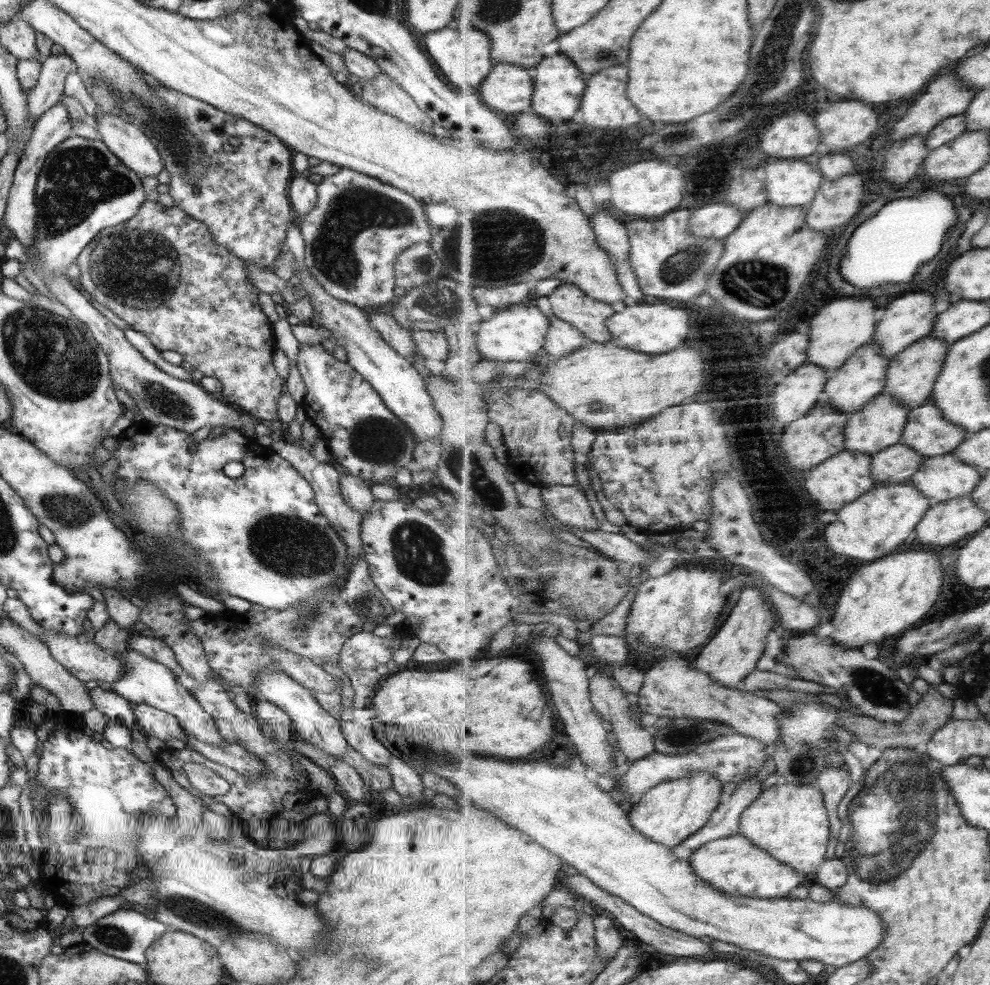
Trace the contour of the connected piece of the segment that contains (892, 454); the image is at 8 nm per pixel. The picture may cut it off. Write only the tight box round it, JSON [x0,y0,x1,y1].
[872,442,925,484]

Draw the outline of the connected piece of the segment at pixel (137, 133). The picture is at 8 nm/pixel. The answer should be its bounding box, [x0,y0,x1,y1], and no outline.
[91,109,166,177]

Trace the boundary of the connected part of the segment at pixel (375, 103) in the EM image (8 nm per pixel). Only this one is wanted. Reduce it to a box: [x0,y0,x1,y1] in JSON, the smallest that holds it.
[358,72,437,131]

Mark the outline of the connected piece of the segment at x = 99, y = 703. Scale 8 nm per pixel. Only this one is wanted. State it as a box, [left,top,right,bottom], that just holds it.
[87,687,137,730]

